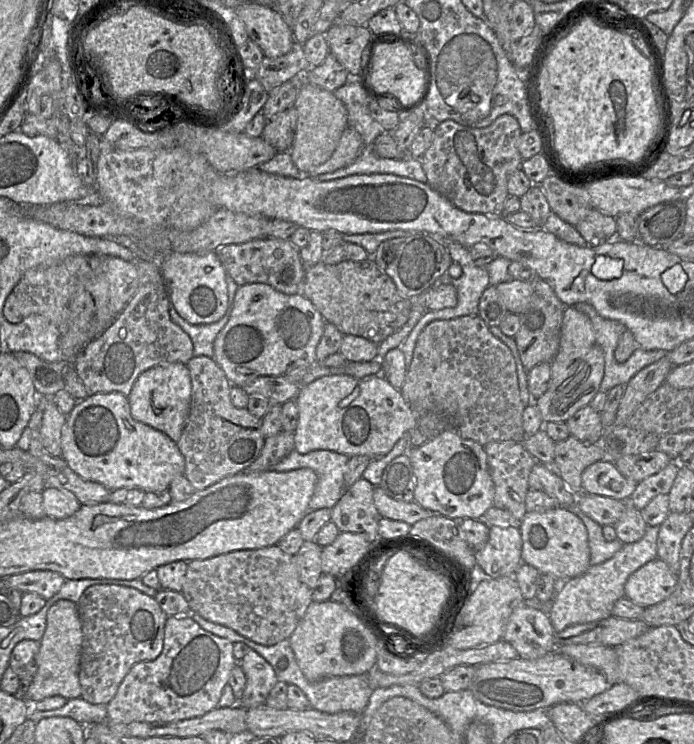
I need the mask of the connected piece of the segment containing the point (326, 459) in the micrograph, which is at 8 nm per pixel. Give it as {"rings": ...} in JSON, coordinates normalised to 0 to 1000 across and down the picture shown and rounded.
{"rings":[[[421,605],[389,633],[412,634],[432,629],[450,630],[457,648],[444,677],[444,688],[463,683],[477,684],[497,660],[496,632],[504,614],[476,605],[451,605],[431,610]]]}

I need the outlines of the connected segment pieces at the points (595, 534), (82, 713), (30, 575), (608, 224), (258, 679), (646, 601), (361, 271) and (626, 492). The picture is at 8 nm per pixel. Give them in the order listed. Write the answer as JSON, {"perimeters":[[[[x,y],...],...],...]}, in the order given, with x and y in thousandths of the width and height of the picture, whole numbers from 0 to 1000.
{"perimeters":[[[[831,676],[821,684],[831,691],[846,711],[852,761],[872,755],[895,739],[899,730],[892,724],[875,727],[869,720],[867,707],[843,692],[833,683]]],[[[118,937],[97,940],[92,949],[76,954],[56,956],[42,948],[39,965],[50,972],[68,964],[99,964],[120,976],[154,969],[154,948],[133,946]]],[[[45,766],[7,776],[6,793],[48,796],[68,806],[85,794],[92,782],[94,777],[84,769]]],[[[852,281],[829,306],[846,331],[862,331],[873,324],[882,324],[889,317],[888,294],[859,281]]],[[[367,874],[344,888],[354,909],[354,922],[343,948],[357,953],[383,945],[383,938],[401,913],[390,892]]],[[[945,750],[908,773],[901,784],[901,802],[932,817],[963,804],[974,790],[977,772]]],[[[536,345],[523,351],[494,349],[486,355],[464,351],[441,356],[432,394],[494,450],[523,453],[546,462],[575,444],[588,430],[592,403],[579,399],[568,379]]],[[[878,618],[860,620],[837,637],[840,661],[906,673],[918,648],[902,642]]]]}

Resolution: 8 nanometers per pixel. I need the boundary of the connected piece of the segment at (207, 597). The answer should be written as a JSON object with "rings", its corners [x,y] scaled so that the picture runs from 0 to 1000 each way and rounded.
{"rings":[[[392,733],[278,753],[269,755],[261,797],[275,823],[390,868],[418,856],[450,809],[450,792],[432,780],[421,747]]]}

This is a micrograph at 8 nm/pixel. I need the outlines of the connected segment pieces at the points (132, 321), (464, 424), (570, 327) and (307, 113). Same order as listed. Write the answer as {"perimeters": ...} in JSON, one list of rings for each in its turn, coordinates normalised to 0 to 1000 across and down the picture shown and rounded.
{"perimeters":[[[[197,347],[193,353],[200,372],[197,391],[163,434],[128,458],[107,483],[107,496],[128,531],[173,527],[183,534],[206,499],[236,488],[269,489],[280,480],[275,454],[245,427],[244,398],[231,353]]],[[[687,423],[622,431],[604,449],[578,520],[582,538],[601,558],[599,573],[585,583],[592,601],[601,601],[643,577],[654,577],[664,587],[697,599],[709,593],[752,594],[756,581],[744,488],[735,469],[705,445]]],[[[816,413],[808,435],[805,469],[794,485],[790,523],[768,538],[782,567],[816,567],[836,548],[849,544],[863,526],[870,493],[870,477],[859,458],[850,427],[829,413]]],[[[439,110],[427,132],[428,169],[418,199],[422,219],[435,231],[468,219],[483,203],[488,188],[501,171],[501,151],[480,124]]]]}

